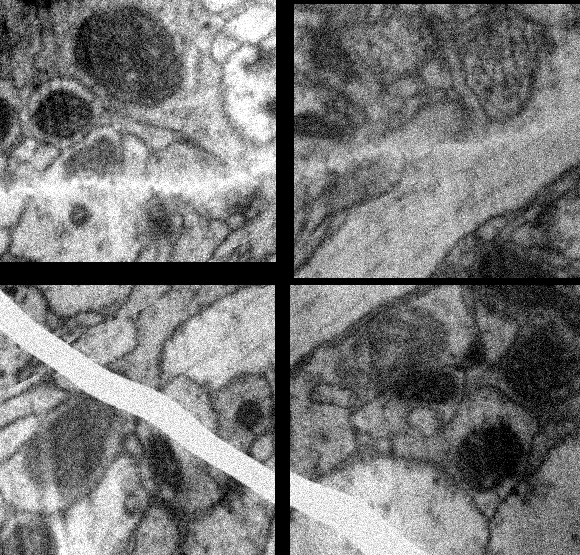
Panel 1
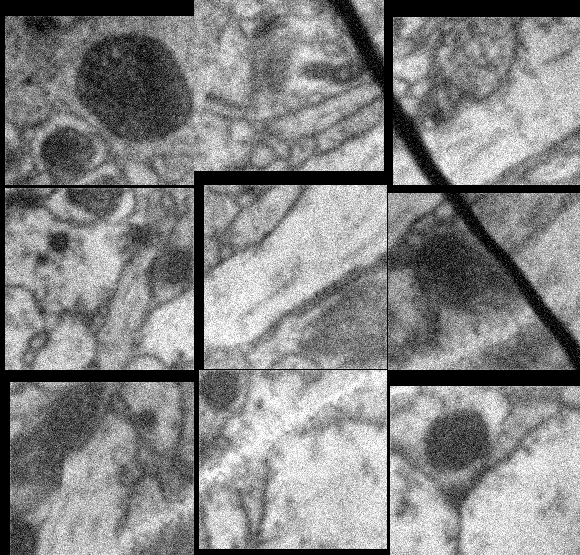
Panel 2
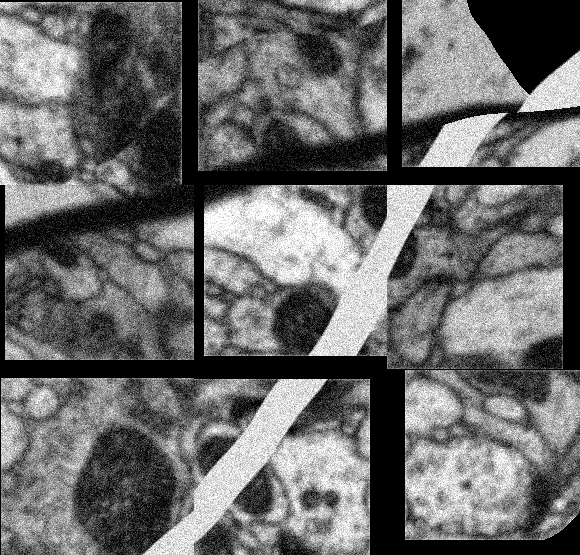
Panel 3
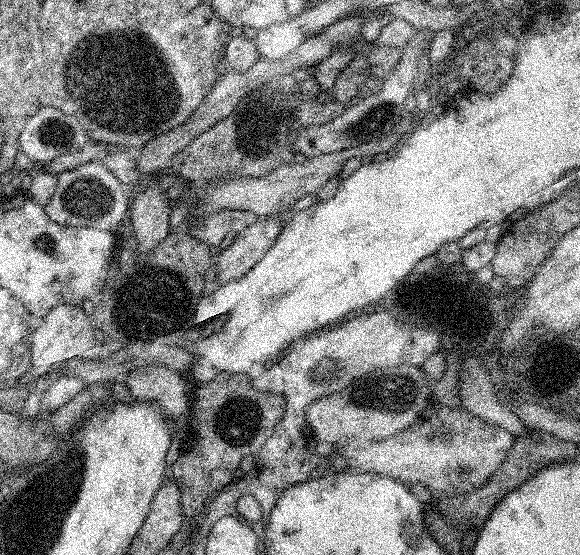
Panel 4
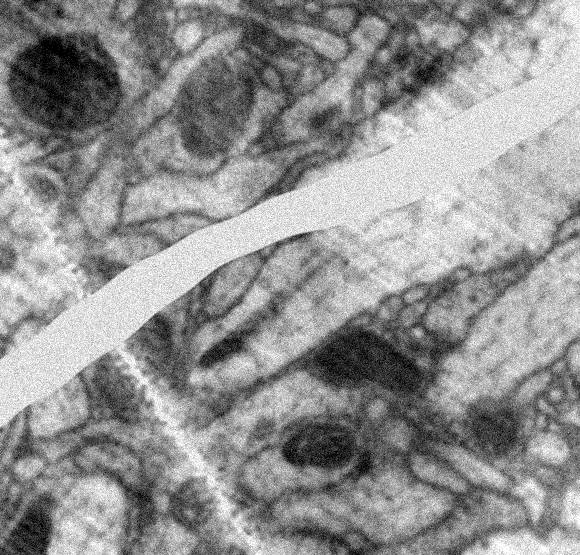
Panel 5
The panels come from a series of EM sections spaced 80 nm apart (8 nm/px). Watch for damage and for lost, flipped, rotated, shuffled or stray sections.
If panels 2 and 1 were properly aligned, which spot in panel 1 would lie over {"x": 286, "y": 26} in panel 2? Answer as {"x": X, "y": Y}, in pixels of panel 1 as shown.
{"x": 264, "y": 61}

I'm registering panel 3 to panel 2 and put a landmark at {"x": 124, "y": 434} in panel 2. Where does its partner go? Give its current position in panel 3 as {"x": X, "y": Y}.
{"x": 462, "y": 317}

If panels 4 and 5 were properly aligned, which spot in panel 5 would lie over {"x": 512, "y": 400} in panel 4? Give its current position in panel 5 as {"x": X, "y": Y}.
{"x": 454, "y": 455}

